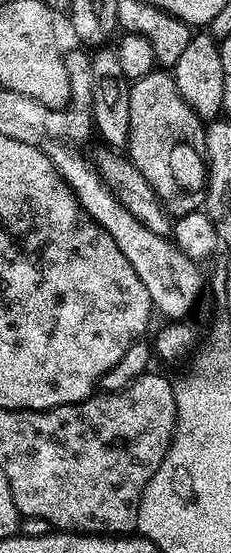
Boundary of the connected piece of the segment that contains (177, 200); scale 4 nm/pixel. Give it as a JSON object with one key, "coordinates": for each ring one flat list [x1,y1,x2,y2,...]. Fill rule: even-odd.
{"coordinates":[[157,68,152,73,137,78,131,83,130,132,126,154,138,168,138,172,146,176,150,188,154,188,154,192,164,203,169,215,179,216,203,207,208,180,207,152,205,123,182,96,182,92,178,92,178,84,171,73]]}

